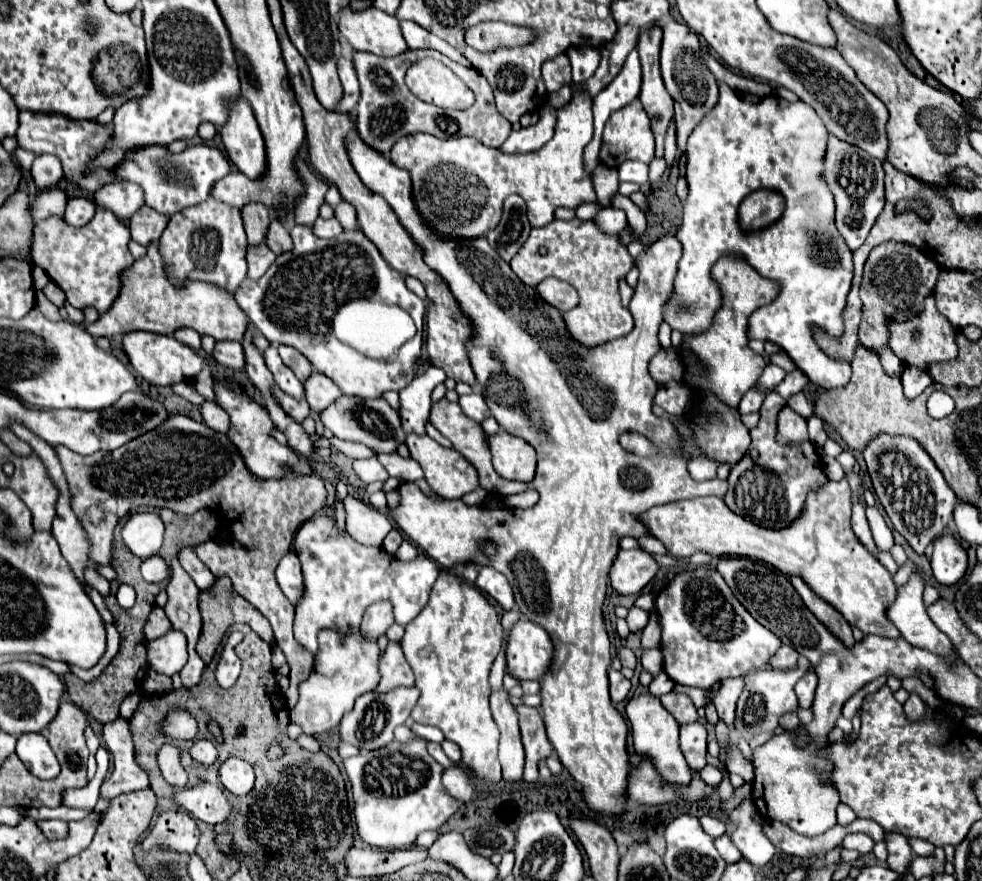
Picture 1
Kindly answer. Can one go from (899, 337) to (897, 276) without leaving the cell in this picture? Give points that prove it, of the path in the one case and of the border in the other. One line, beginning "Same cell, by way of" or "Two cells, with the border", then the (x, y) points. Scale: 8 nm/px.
Two cells, with the border (900, 357), (896, 356), (887, 346), (889, 332), (887, 331), (885, 321), (889, 318), (907, 319), (907, 317), (918, 313)

